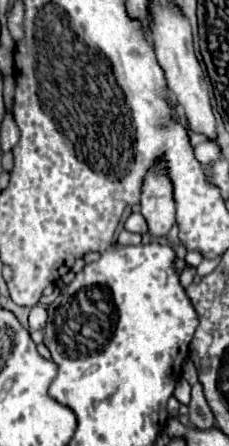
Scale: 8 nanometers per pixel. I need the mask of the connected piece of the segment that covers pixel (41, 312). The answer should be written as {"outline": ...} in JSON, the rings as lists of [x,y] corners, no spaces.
{"outline":[[[36,304],[30,312],[30,330],[42,330],[46,326],[46,308]]]}

